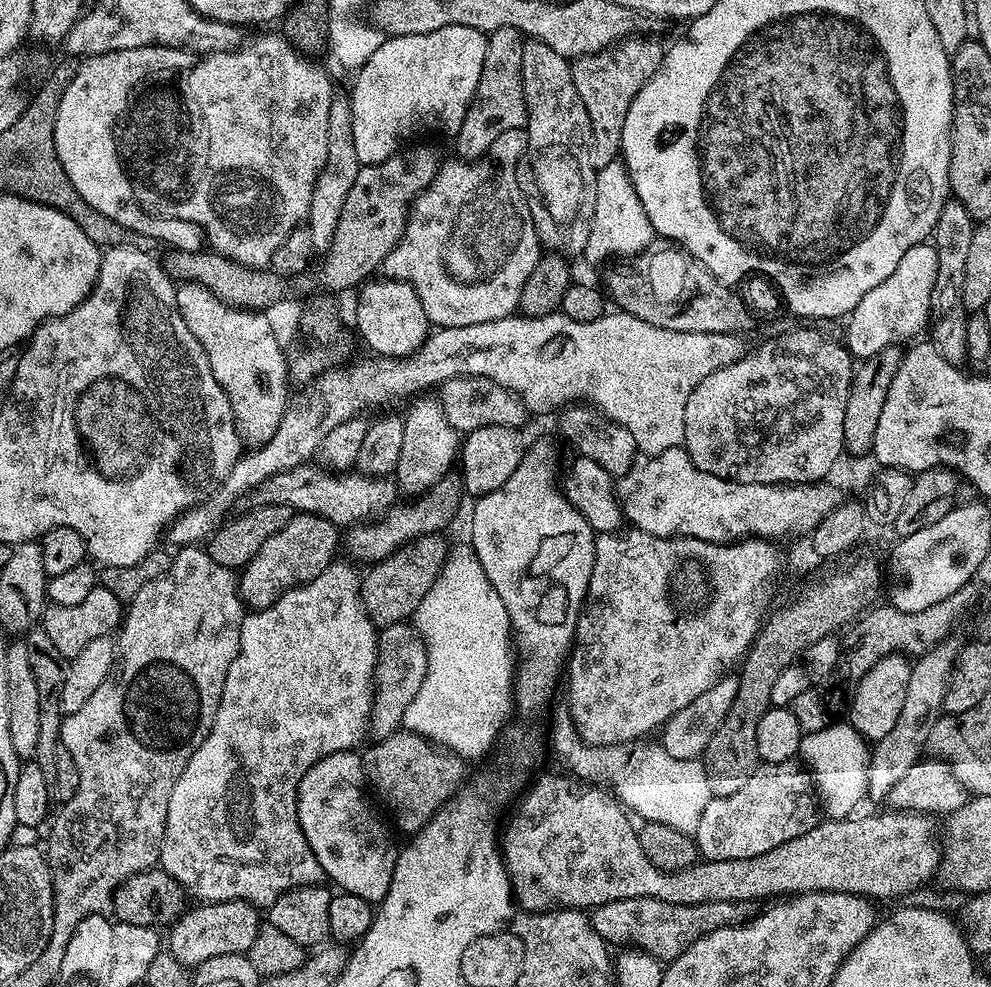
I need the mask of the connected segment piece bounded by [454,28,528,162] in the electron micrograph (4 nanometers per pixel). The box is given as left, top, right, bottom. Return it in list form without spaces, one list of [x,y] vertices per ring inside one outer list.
[[[503,28],[487,33],[487,38],[486,62],[482,62],[482,78],[478,78],[478,90],[468,103],[462,126],[454,134],[455,155],[465,162],[481,159],[498,134],[524,128],[528,117],[527,108],[521,99],[520,55],[523,43],[520,33],[513,28]]]

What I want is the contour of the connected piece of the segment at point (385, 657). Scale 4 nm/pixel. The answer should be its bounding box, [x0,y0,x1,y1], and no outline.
[370,623,428,741]

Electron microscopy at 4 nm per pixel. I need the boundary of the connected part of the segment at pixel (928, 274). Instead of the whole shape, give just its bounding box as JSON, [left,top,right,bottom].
[842,242,938,358]

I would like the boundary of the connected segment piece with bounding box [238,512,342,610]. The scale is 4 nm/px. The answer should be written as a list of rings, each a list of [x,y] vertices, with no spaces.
[[[310,512],[293,515],[292,520],[286,522],[286,526],[278,530],[278,534],[274,534],[274,538],[266,538],[262,550],[258,550],[258,554],[254,554],[252,561],[239,573],[241,600],[252,610],[269,608],[279,596],[286,594],[291,588],[318,578],[318,574],[322,574],[322,570],[329,568],[337,559],[336,547],[341,547],[342,536],[336,532],[339,532],[337,525],[331,524],[329,520],[321,516],[313,516]]]

